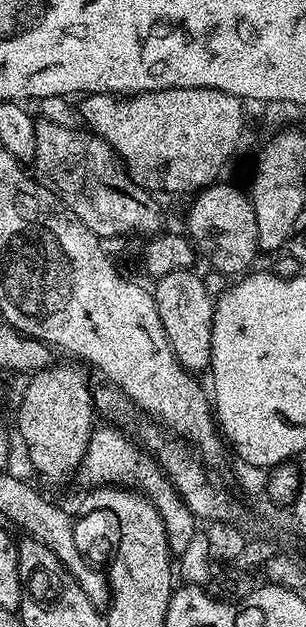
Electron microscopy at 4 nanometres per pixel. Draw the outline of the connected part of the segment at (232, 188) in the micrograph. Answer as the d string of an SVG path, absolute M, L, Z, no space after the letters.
M213 183L191 198L186 236L197 250L202 251L203 256L204 253L208 256L209 263L218 272L240 275L249 268L247 265L255 259L260 249L258 223L254 223L254 207L247 192L241 186L239 189L236 185L220 184Z

